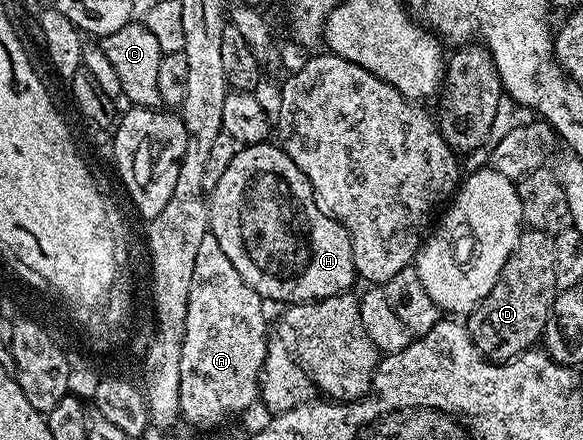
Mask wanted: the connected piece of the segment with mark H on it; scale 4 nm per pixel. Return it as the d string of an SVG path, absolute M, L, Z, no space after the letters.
M276 142L250 143L238 149L235 157L231 157L231 165L227 165L223 177L219 177L219 185L215 185L208 192L207 202L209 205L209 230L215 237L215 241L219 241L219 249L223 249L223 253L227 253L227 261L231 261L231 265L235 265L235 269L239 269L239 277L243 277L243 281L247 281L247 285L251 285L251 289L255 289L255 293L260 295L262 300L278 299L281 305L313 303L317 299L346 294L352 288L349 286L352 285L353 279L358 278L348 229L323 210L321 204L317 202L308 177L301 172L299 165L295 165L295 161L291 161L291 157L287 157L287 153Z

